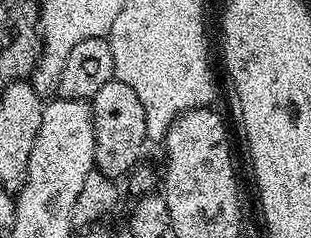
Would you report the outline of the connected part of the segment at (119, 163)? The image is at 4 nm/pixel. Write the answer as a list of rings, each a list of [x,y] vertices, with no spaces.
[[[114,80],[103,84],[103,88],[95,92],[91,105],[95,132],[93,165],[99,173],[107,175],[108,178],[121,180],[125,173],[128,175],[138,165],[136,162],[141,158],[141,149],[149,138],[143,104],[139,104],[139,96],[135,96],[132,88],[127,88],[127,84]]]

